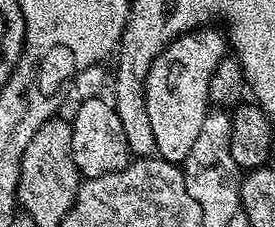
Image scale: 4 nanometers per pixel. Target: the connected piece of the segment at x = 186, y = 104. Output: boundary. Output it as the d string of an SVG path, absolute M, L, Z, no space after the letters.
M202 25L197 31L189 31L179 39L173 39L152 65L144 84L146 119L150 122L150 135L161 158L170 163L185 164L192 144L200 137L206 112L212 104L208 93L208 81L216 73L216 65L228 54L228 39L217 31L217 26Z

